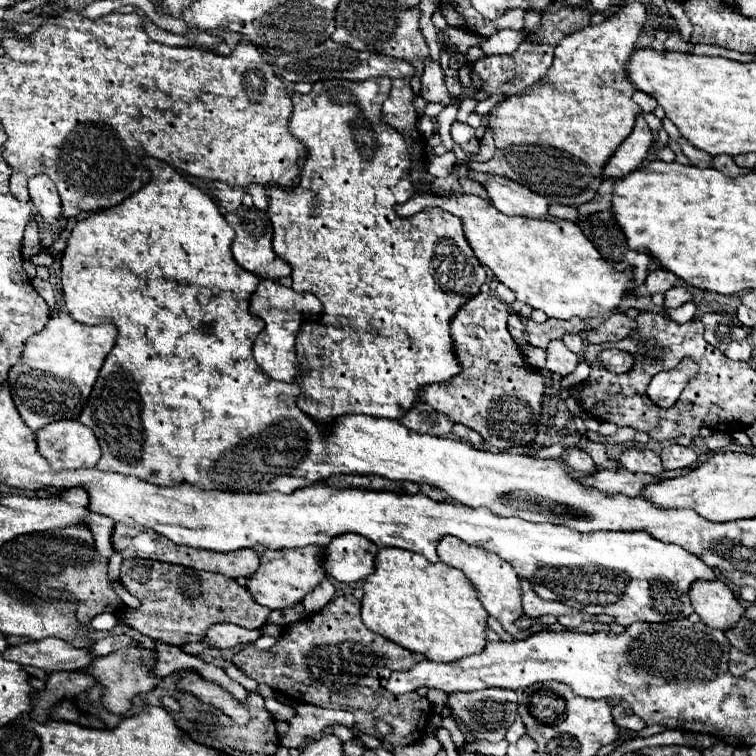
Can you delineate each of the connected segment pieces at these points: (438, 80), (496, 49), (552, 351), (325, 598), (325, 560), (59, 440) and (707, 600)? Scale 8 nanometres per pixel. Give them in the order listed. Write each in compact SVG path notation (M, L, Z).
M430 57L424 63L424 75L422 75L422 97L426 101L440 101L442 105L448 105L448 93L444 91L444 73L438 61L432 61Z
M504 29L494 33L492 37L482 39L482 49L486 55L512 55L518 45L524 39L524 31L512 31L512 29Z
M552 341L546 349L546 369L550 373L558 373L566 377L576 369L578 361L580 359L562 341Z
M324 579L310 595L304 597L302 605L304 605L304 609L306 609L308 613L316 613L316 611L320 611L332 597L334 597L334 585L330 583L330 579Z
M338 535L322 551L322 565L326 575L336 581L354 583L366 579L374 571L378 547L362 535Z
M62 419L36 431L38 449L56 449L64 469L96 467L100 445L96 435L80 421Z
M698 579L690 585L688 595L694 611L712 629L724 631L728 627L734 627L734 623L738 623L746 611L734 597L732 589L720 579Z

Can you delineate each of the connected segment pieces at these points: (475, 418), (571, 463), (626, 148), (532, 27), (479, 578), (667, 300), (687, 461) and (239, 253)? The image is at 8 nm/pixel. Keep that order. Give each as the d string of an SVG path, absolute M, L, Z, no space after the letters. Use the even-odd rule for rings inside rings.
M490 293L472 297L452 319L452 339L462 373L444 385L428 385L420 395L422 401L436 407L436 411L448 415L454 423L458 421L474 429L494 447L498 447L498 437L516 445L534 443L546 389L542 373L530 367L510 337L506 329L508 315L510 309L502 299Z
M566 451L566 453L562 455L562 459L564 459L564 463L566 463L568 467L572 467L574 471L582 471L582 473L594 473L594 471L596 471L594 461L592 461L586 453Z
M638 115L634 131L606 161L606 165L602 169L602 177L604 179L610 179L610 177L618 179L618 177L632 173L634 169L638 169L640 163L648 157L650 143L652 143L652 131L648 129L644 117Z
M526 11L524 13L524 31L536 31L536 27L540 27L542 15L536 11Z
M444 537L438 543L438 557L440 557L440 561L444 561L444 563L456 567L456 569L460 569L466 575L466 579L474 585L474 589L478 593L478 599L482 601L482 605L488 611L488 615L496 617L500 621L500 625L504 627L504 631L508 631L514 639L524 639L524 637L528 637L532 633L538 633L538 631L548 629L548 625L542 625L542 623L534 623L528 629L516 627L516 619L522 617L520 579L518 579L514 567L508 565L496 553L486 551L486 549L480 549L480 547L474 547L474 545L468 545L464 541L456 539L456 537Z
M672 287L670 291L664 293L664 307L666 309L680 307L680 305L684 305L688 301L692 301L692 295L684 287Z
M670 445L662 453L662 465L664 469L686 469L696 463L696 453L690 447L682 445Z
M238 207L232 213L226 213L224 219L234 229L236 237L232 241L232 255L240 267L254 273L260 279L272 279L278 281L280 277L288 277L292 273L290 265L286 265L274 251L272 251L272 223L266 211L260 211L256 207Z

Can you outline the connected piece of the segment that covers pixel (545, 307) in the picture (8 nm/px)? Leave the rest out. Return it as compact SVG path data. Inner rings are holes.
M416 191L412 199L396 205L396 213L400 217L412 217L426 207L440 207L460 217L466 241L476 259L490 267L496 279L516 293L518 301L528 303L532 309L544 311L548 317L570 319L578 315L600 321L606 319L626 297L630 297L624 287L632 275L626 271L614 271L612 263L600 257L596 247L574 221L556 217L508 217L482 197L430 191Z

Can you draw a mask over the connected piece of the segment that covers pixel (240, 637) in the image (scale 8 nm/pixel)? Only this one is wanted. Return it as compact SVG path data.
M216 623L212 625L206 635L202 637L202 643L212 649L234 649L244 643L252 643L260 637L258 629L244 629L230 623Z

